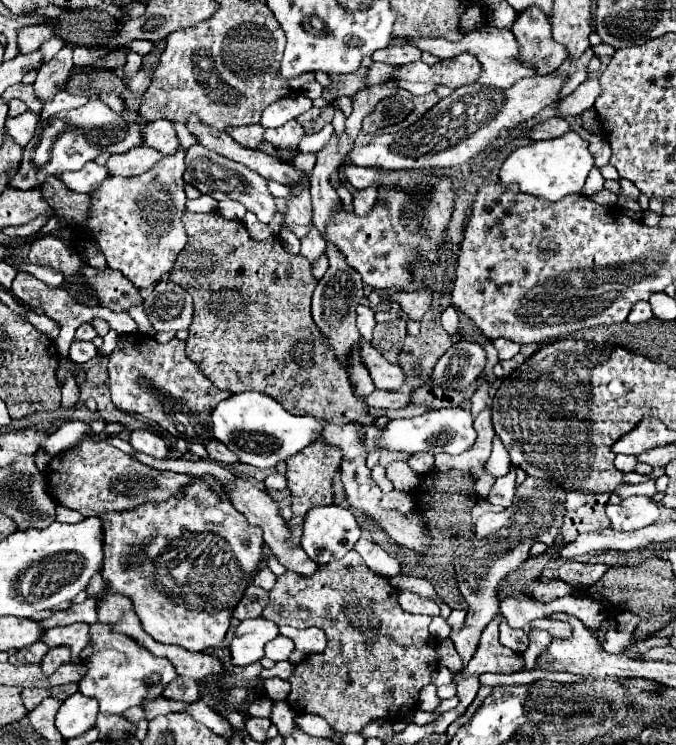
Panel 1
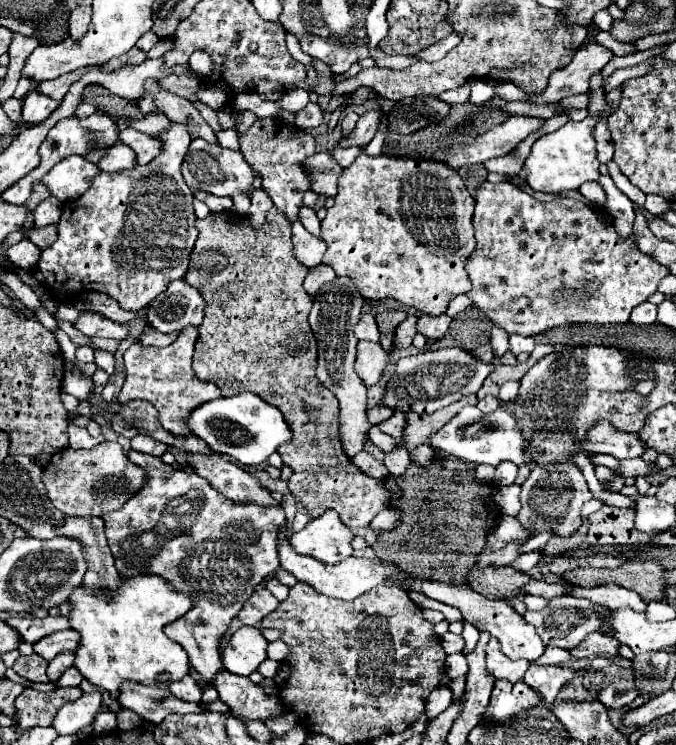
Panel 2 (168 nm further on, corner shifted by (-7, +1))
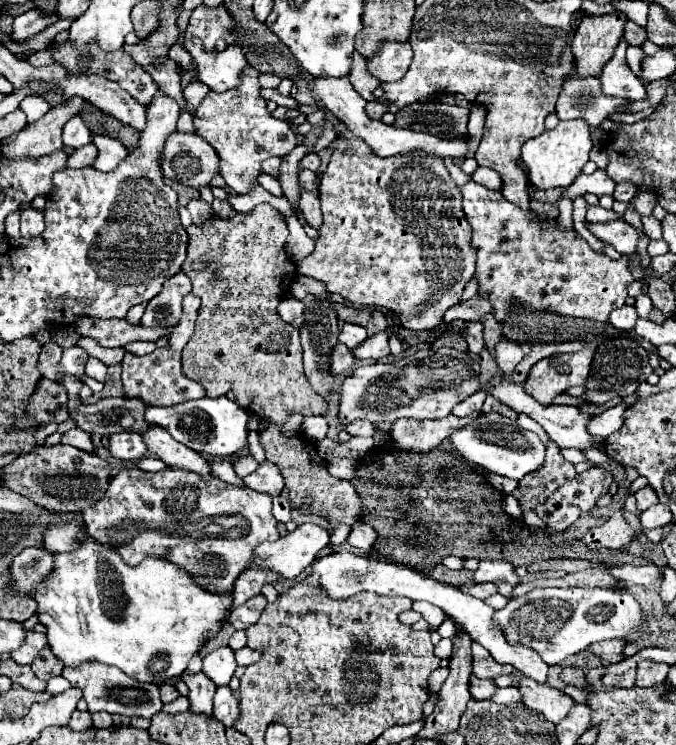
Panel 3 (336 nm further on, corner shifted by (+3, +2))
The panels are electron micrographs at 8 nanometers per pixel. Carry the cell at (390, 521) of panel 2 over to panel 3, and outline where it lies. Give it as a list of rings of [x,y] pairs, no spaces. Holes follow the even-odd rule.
[[[358,522],[352,526],[352,532],[348,536],[348,544],[364,550],[364,552],[370,552],[370,548],[374,546],[376,542],[376,530],[372,528],[372,524],[368,522]]]

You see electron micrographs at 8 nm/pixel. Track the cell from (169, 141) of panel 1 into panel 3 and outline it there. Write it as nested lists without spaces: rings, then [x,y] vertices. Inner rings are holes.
[[[96,134],[94,140],[92,140],[98,148],[98,160],[94,162],[94,168],[96,170],[102,170],[102,172],[110,172],[110,170],[116,170],[118,164],[128,156],[128,148],[116,140],[116,138],[110,138],[110,136],[102,136],[102,134]]]

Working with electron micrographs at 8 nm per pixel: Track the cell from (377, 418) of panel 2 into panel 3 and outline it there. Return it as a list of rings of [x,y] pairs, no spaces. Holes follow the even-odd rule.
[[[358,420],[346,426],[346,432],[352,436],[374,436],[374,430],[376,430],[374,424],[368,420]]]

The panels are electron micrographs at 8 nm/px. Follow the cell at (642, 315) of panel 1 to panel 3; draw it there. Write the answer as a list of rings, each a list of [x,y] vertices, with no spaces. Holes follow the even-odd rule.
[[[622,306],[610,314],[610,324],[614,324],[620,330],[634,330],[636,320],[638,320],[638,314],[634,306]]]

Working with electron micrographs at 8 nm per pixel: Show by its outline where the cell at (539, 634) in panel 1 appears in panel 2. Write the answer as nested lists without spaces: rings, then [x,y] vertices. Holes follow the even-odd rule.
[[[530,665],[530,669],[524,675],[524,683],[532,689],[536,689],[536,693],[542,699],[544,707],[552,707],[558,691],[562,689],[562,685],[566,681],[570,681],[576,675],[576,671],[572,669],[562,669],[562,667],[554,667],[554,665]]]

